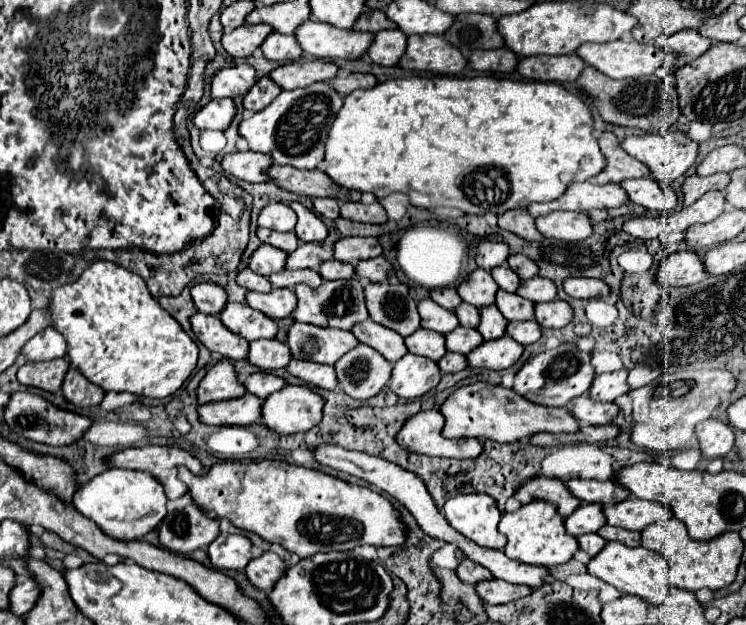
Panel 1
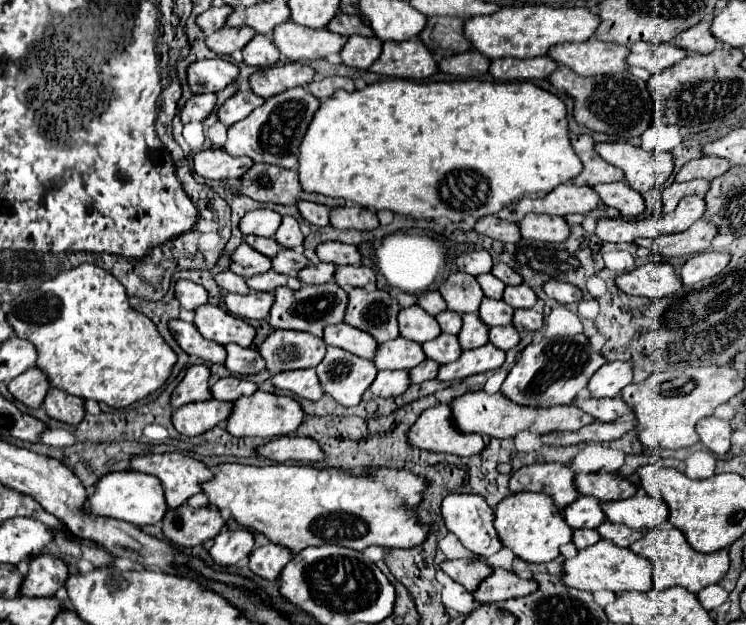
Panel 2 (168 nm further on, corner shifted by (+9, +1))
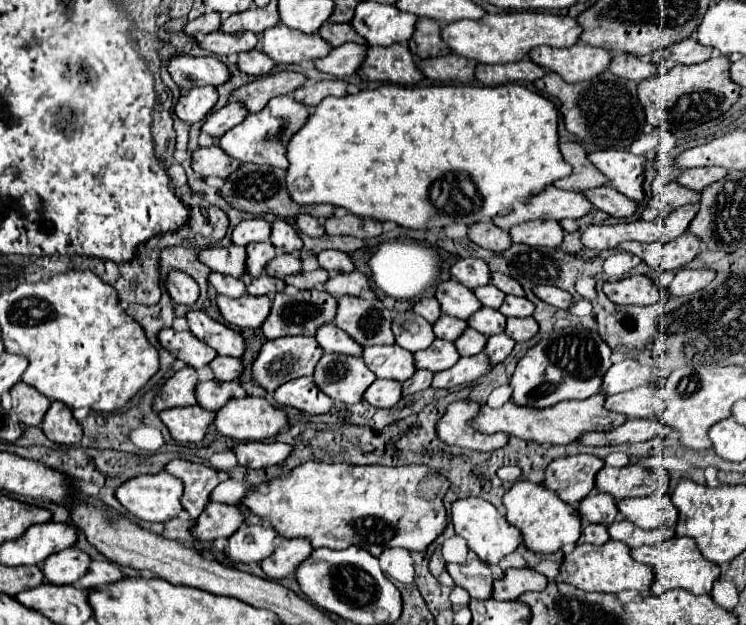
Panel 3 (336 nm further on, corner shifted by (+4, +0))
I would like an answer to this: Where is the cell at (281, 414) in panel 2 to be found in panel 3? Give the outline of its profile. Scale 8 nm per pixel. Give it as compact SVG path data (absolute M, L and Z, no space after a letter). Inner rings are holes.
M243 397L219 409L213 425L219 435L233 441L263 441L287 425L287 415L261 397Z

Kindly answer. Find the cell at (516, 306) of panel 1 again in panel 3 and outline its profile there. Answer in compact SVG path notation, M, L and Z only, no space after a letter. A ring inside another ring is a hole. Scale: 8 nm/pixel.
M481 307L477 309L469 319L467 319L467 325L479 333L485 333L485 337L491 337L491 335L497 335L497 333L503 333L505 329L505 315L495 311L495 309L487 309L487 307Z

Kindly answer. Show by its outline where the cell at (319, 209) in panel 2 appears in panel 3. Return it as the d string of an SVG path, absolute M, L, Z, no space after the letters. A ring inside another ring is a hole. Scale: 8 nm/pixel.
M299 215L295 223L297 223L299 231L301 231L301 233L305 233L305 235L309 235L309 237L321 237L321 235L325 233L325 229L321 227L319 219L315 219L315 217L309 217L309 215Z

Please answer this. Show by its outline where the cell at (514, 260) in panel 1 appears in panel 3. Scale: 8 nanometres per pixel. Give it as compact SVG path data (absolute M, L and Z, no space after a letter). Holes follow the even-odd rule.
M491 273L491 281L497 289L501 289L505 295L515 295L515 297L523 297L523 287L519 283L513 283L511 277L503 275L503 273Z

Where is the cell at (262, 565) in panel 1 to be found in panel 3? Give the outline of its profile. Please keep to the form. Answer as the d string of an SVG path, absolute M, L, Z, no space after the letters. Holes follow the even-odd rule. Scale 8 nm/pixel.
M281 539L273 555L269 555L265 561L261 561L263 571L271 579L281 579L287 575L293 575L295 569L311 555L313 547L307 539Z

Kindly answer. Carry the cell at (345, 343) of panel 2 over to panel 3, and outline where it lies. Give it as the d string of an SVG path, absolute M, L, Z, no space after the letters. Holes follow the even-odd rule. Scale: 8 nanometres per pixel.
M335 323L323 325L315 333L315 339L325 353L343 353L343 355L361 355L363 353L361 345L351 341L351 337L347 337L347 333L343 333Z

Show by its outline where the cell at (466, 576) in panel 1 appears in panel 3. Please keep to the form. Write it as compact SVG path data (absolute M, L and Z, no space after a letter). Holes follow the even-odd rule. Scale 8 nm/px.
M449 563L447 571L453 577L455 585L467 589L469 595L475 599L489 599L493 581L503 577L501 567L497 567L497 565L489 565L489 575L465 575L461 571L461 565L457 565L457 563Z

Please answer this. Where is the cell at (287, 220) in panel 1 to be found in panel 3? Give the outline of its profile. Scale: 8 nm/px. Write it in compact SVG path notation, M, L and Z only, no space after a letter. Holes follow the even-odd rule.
M247 219L241 221L241 225L237 225L231 233L231 241L235 245L249 245L249 243L259 243L259 241L269 241L269 233L271 233L271 225L263 219Z

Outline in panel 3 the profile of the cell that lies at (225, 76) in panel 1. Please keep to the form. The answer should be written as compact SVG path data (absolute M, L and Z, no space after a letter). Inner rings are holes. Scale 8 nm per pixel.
M175 55L167 63L167 71L171 79L179 85L181 91L203 85L221 85L227 81L227 67L215 57L191 57L191 55Z

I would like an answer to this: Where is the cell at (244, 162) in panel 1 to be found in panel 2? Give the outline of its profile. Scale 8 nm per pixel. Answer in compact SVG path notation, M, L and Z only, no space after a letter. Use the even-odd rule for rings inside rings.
M216 148L194 154L194 172L204 178L212 178L212 180L242 178L252 164L254 162L248 156L236 158L236 156L228 156L224 150L216 150Z

